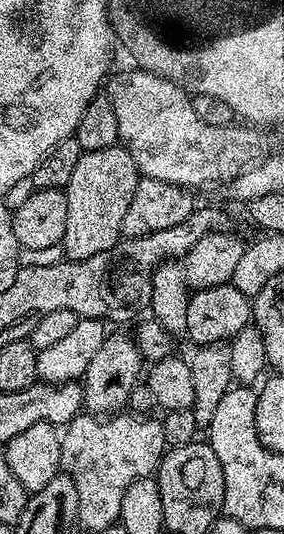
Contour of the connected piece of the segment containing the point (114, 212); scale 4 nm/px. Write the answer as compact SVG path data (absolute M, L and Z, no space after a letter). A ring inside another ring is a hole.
M121 145L82 152L80 161L76 161L72 181L68 181L64 189L68 197L68 229L64 229L61 247L65 251L67 260L96 257L96 253L112 249L112 245L116 245L119 239L123 238L124 212L128 210L128 204L132 201L132 193L136 193L139 178L140 172L132 153L128 153Z

